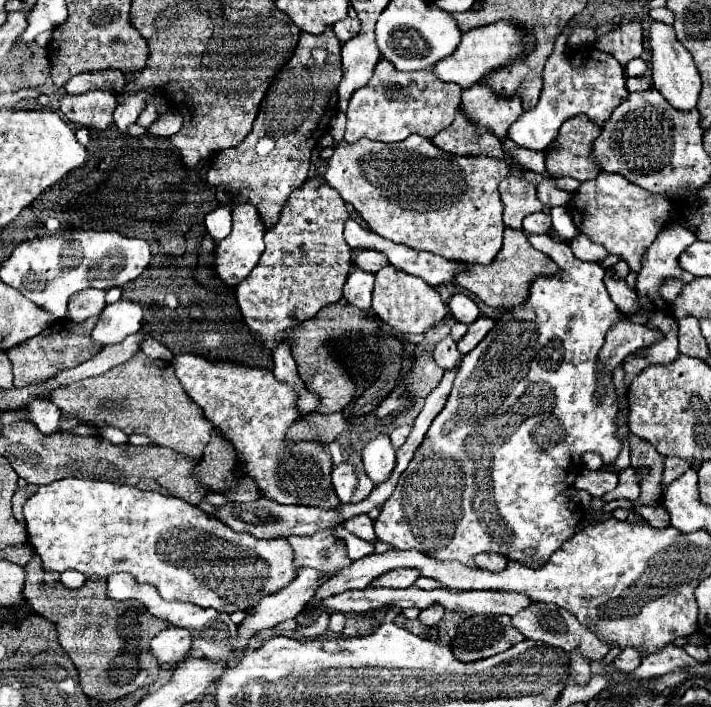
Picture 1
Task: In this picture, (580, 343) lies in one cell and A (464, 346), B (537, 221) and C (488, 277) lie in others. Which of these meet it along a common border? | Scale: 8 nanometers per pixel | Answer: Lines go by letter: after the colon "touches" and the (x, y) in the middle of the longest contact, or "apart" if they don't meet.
A: touches (480, 340)
B: touches (539, 233)
C: touches (537, 275)

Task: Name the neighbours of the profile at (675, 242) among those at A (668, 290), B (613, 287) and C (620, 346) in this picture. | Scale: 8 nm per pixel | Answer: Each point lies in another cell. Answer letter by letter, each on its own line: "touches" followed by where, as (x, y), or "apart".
A: touches (661, 284)
B: touches (638, 303)
C: touches (650, 327)

